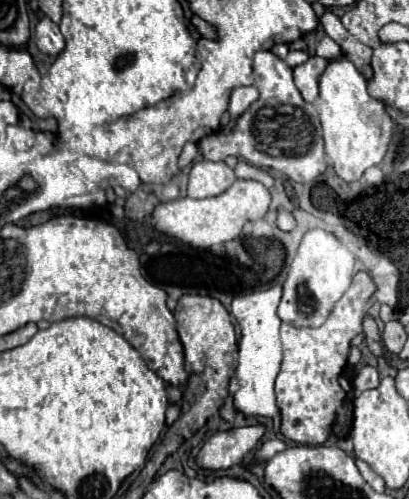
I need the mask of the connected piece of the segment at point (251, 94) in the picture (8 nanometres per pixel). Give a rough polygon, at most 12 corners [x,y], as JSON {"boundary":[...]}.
{"boundary":[[237,87],[229,99],[231,119],[237,119],[259,91],[255,87]]}

